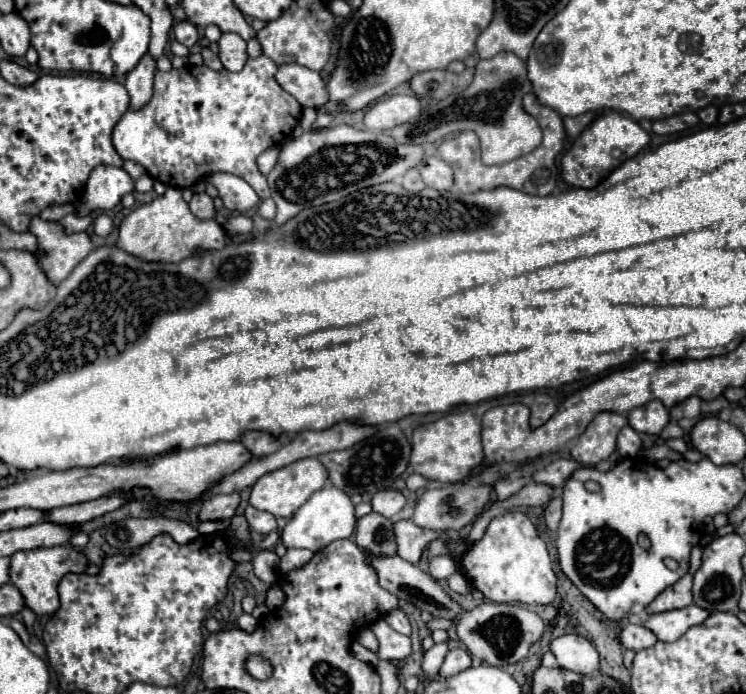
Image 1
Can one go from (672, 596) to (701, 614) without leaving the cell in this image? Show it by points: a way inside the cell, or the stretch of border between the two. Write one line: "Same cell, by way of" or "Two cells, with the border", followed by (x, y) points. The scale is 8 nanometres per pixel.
Two cells, with the border (645, 615), (664, 613), (665, 611), (672, 611), (673, 609), (684, 609), (685, 607), (688, 607), (689, 605), (693, 604)

